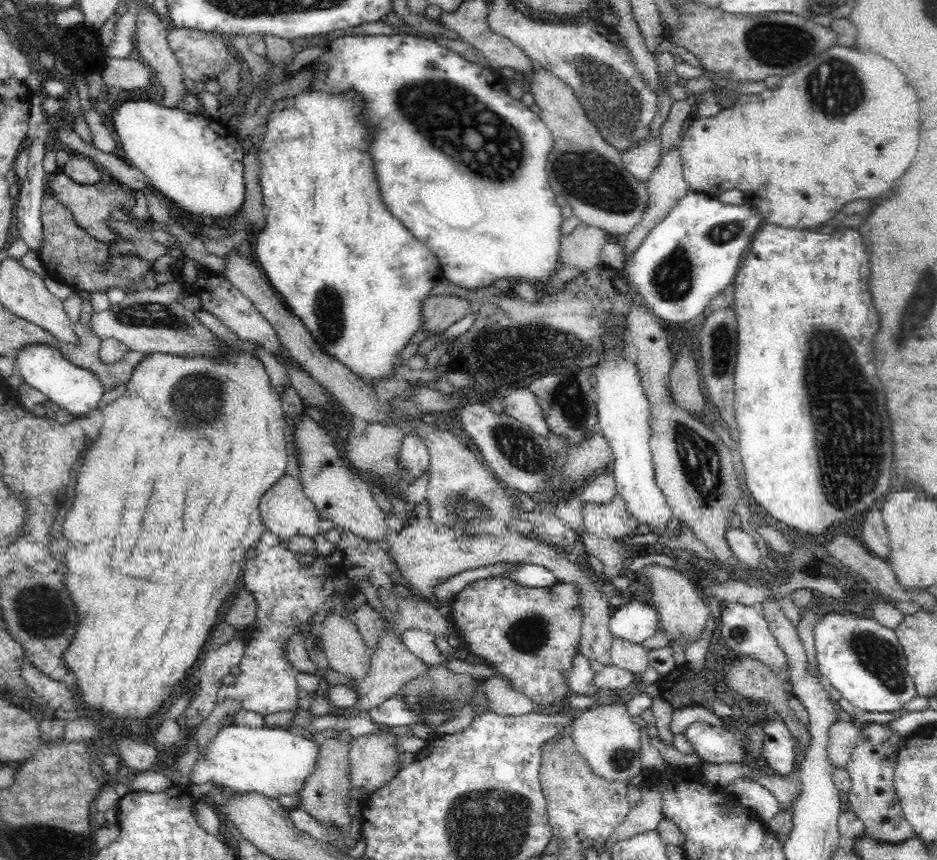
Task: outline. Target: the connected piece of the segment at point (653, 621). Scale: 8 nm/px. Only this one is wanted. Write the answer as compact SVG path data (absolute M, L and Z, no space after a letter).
M627 599L626 606L623 603L622 608L613 609L608 627L614 638L638 644L643 644L660 628L656 610L640 602L627 604Z

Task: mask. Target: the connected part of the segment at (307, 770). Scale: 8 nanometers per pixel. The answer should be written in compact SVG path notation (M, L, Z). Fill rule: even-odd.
M232 723L221 728L205 746L187 786L214 782L215 786L234 792L259 792L274 799L281 794L300 794L318 764L318 753L318 740L308 740L295 732L290 734L282 727L250 728Z

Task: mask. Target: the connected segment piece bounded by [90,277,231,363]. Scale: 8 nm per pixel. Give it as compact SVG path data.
M170 277L161 279L161 285L156 290L144 289L133 293L127 293L119 305L111 305L106 310L93 311L90 316L92 331L100 337L116 338L123 342L130 351L144 354L159 353L162 355L187 356L188 358L216 359L217 362L226 362L230 358L231 348L223 344L223 340L216 338L214 332L210 332L206 326L202 326L196 320L194 311L186 310L183 303L176 300L176 296L186 293L185 287Z

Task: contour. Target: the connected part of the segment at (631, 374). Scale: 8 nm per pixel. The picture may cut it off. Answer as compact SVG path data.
M612 351L595 366L593 382L598 396L598 426L613 454L609 470L615 476L618 493L626 503L626 511L633 519L642 522L642 529L650 526L654 534L668 534L666 524L670 524L674 517L655 480L649 445L649 402L637 375L636 361Z

